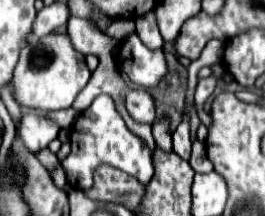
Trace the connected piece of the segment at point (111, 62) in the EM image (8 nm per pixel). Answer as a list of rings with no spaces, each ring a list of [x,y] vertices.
[[[74,16],[68,20],[68,36],[72,38],[72,44],[74,44],[74,46],[76,46],[82,54],[96,54],[99,58],[99,65],[97,69],[92,72],[88,86],[86,86],[86,88],[84,88],[84,90],[76,96],[76,100],[74,100],[72,108],[74,108],[76,112],[82,112],[84,108],[88,108],[88,106],[90,106],[90,102],[92,102],[98,94],[108,94],[108,96],[112,96],[112,100],[114,100],[114,104],[116,104],[116,110],[120,112],[120,115],[128,128],[146,142],[146,145],[150,148],[151,154],[153,154],[155,149],[155,140],[152,135],[152,127],[148,124],[136,122],[128,114],[126,108],[124,108],[122,92],[126,90],[126,82],[124,82],[124,78],[120,76],[120,70],[118,70],[120,42],[118,42],[118,40],[114,40],[114,38],[110,38],[110,36],[106,36],[104,32],[100,32],[100,30],[98,30],[96,26],[92,26],[86,18],[74,18]]]

